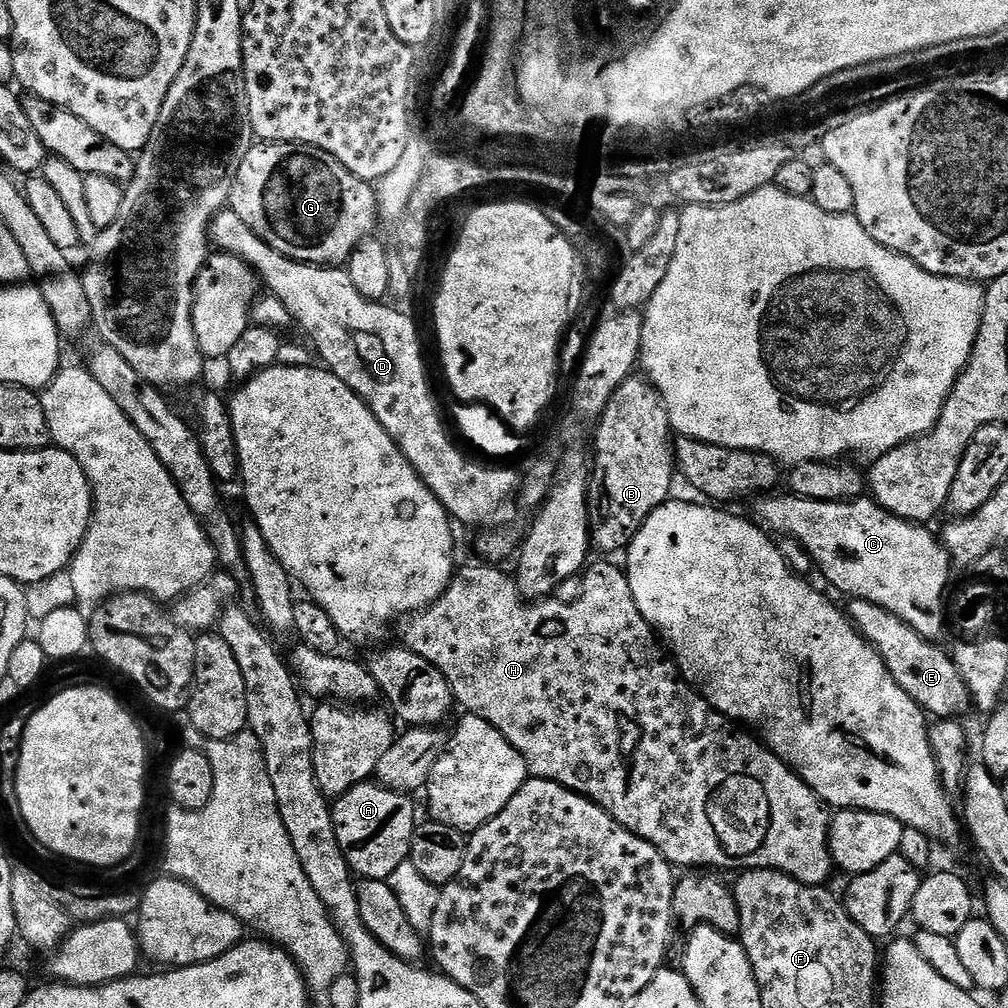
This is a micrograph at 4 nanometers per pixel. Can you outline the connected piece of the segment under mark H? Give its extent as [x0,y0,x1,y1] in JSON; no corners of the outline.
[402,562,834,886]

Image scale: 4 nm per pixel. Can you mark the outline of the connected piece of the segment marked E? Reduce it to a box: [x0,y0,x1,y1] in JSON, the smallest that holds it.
[846,599,970,718]

